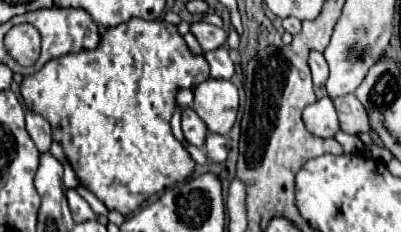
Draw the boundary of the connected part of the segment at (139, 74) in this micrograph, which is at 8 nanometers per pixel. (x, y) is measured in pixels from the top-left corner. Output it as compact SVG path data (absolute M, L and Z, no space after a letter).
M131 18L129 22L107 28L97 48L49 60L37 74L21 82L21 96L29 110L49 120L53 126L53 140L61 142L79 182L93 190L109 210L127 216L165 186L191 176L195 162L171 134L169 120L175 112L177 90L195 88L207 78L209 66L205 56L195 56L189 50L175 24Z

